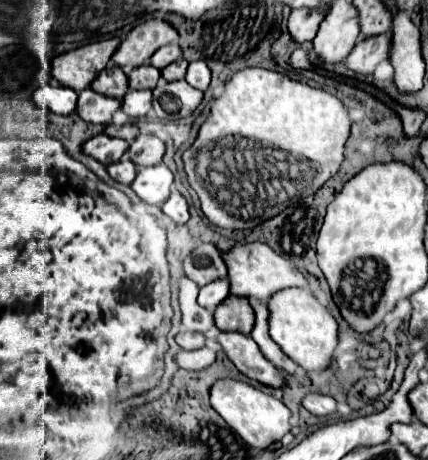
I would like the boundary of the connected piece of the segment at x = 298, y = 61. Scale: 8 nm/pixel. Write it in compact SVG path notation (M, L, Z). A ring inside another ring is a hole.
M296 49L292 53L292 57L288 59L288 67L294 69L294 71L298 71L298 69L312 69L312 63L308 61L308 55L306 55L304 49Z

